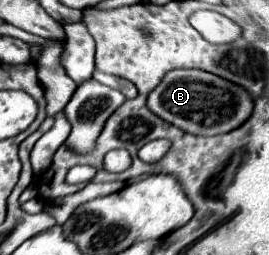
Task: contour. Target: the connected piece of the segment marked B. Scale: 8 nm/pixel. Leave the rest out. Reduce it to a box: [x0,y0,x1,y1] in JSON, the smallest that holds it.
[147,68,253,136]

